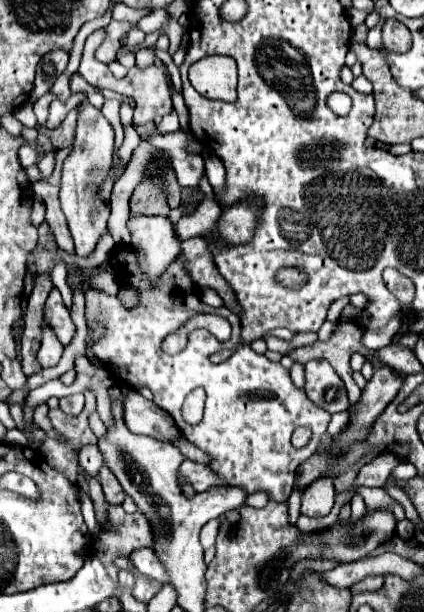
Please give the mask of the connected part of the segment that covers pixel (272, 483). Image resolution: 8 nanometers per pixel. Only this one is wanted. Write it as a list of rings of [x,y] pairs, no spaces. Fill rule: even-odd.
[[[178,255],[166,267],[156,283],[152,283],[148,275],[136,267],[132,271],[124,269],[124,273],[124,283],[130,285],[138,295],[136,307],[128,309],[122,305],[118,295],[108,295],[94,287],[86,291],[86,323],[92,329],[104,329],[104,335],[90,343],[92,353],[108,365],[116,383],[120,381],[120,385],[130,389],[148,387],[154,395],[154,403],[172,415],[180,433],[190,443],[208,453],[208,467],[214,475],[218,475],[228,485],[240,485],[248,489],[248,493],[264,489],[274,501],[286,501],[290,497],[290,475],[316,451],[316,443],[320,441],[324,427],[328,427],[330,415],[308,401],[304,391],[294,387],[288,369],[284,369],[280,363],[268,361],[264,355],[258,355],[248,343],[242,343],[240,319],[232,315],[232,311],[226,307],[208,307],[200,299],[198,291],[184,293],[184,289],[194,289],[194,281],[186,271],[182,255]],[[170,285],[182,285],[184,289],[174,289]],[[208,311],[226,315],[226,319],[232,323],[234,333],[228,341],[220,343],[208,331],[192,331],[188,335],[188,347],[182,353],[162,353],[160,345],[168,333],[176,331],[194,313]],[[218,347],[230,349],[232,357],[216,365],[210,363],[210,354],[204,355],[204,351],[218,351]],[[194,387],[204,387],[206,409],[204,419],[198,425],[188,425],[182,419],[180,409],[186,395]],[[296,427],[312,429],[312,439],[302,449],[296,449],[290,443]]]

